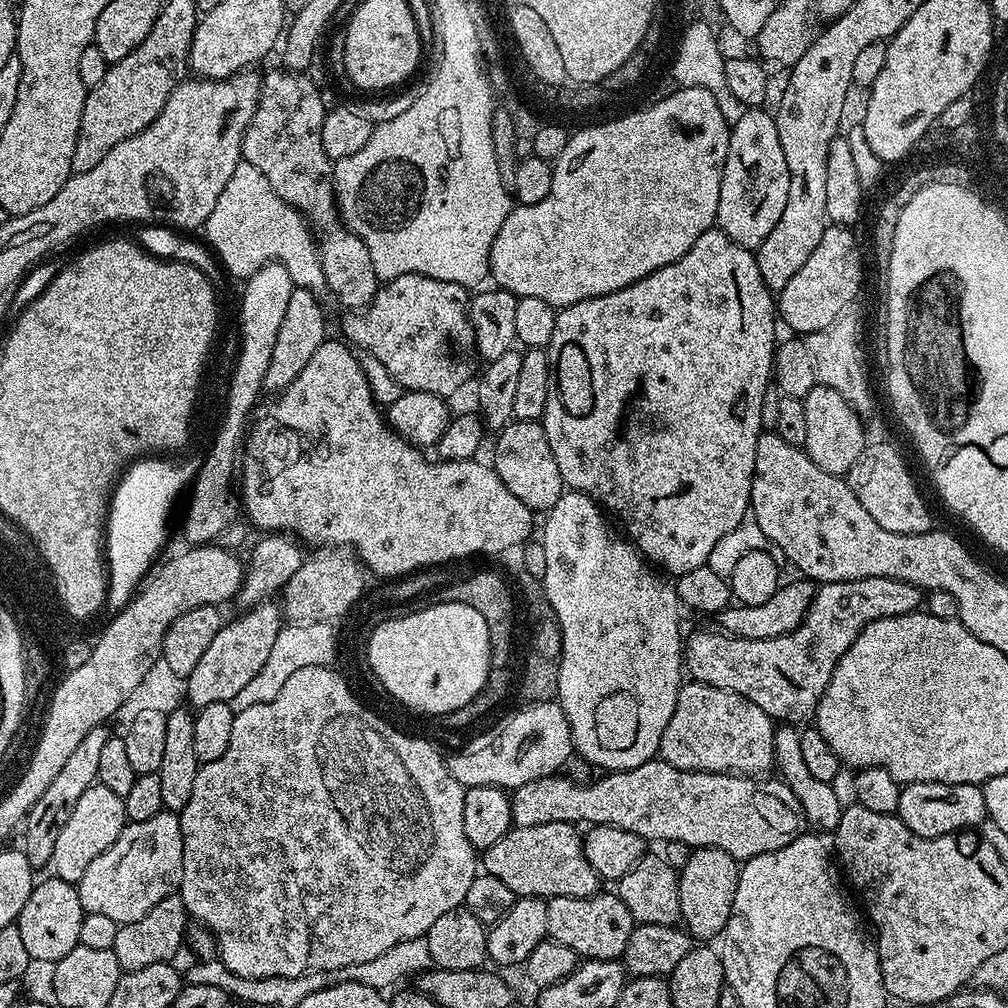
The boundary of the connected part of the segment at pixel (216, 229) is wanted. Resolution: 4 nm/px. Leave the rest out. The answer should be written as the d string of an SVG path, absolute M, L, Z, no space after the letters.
M241 162L234 166L230 182L226 182L222 194L218 194L218 202L214 202L214 210L210 210L206 231L207 243L219 263L239 278L252 276L263 264L277 262L290 270L290 278L297 288L315 289L324 279L318 246L307 220L274 194L262 170L252 164Z

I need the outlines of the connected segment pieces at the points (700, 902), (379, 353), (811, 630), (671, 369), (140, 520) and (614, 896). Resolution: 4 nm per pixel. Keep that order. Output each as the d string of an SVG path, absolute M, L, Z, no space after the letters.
M694 848L690 862L679 869L680 919L689 936L700 942L708 942L723 933L734 906L734 894L738 890L741 865L721 848Z
M402 274L393 280L383 281L367 308L343 313L343 339L357 349L365 348L363 351L367 355L378 358L378 362L386 366L386 370L396 379L401 389L409 392L426 390L430 394L448 398L451 397L451 392L458 391L468 379L471 381L478 368L476 335L468 317L469 303L469 289L460 284L442 282L438 278L422 274Z
M858 578L846 582L820 584L803 622L790 634L778 638L742 638L729 636L723 630L711 632L710 629L704 628L701 632L690 633L689 636L687 633L682 644L682 664L687 675L689 672L692 675L689 677L695 683L742 694L742 698L766 710L766 714L771 716L773 721L800 726L815 717L816 707L834 674L837 662L842 658L842 654L846 654L846 650L850 650L861 630L883 616L901 616L917 611L921 604L921 589L915 588L910 582L894 578Z
M719 230L702 234L702 238L698 238L698 242L694 242L694 246L690 246L690 250L682 254L678 262L662 266L654 274L614 294L583 300L557 311L552 341L546 349L552 367L552 389L546 398L542 423L546 430L546 442L550 442L550 451L558 461L558 474L562 474L565 485L571 491L586 493L613 517L620 516L627 539L653 565L661 564L665 568L663 571L672 572L673 577L705 567L710 550L714 550L718 541L730 534L730 530L734 530L734 526L738 526L749 515L754 450L762 431L762 402L774 376L778 343L776 324L778 328L778 304L766 282L762 282L762 274L758 274L755 255L741 244L735 244L725 232Z
M141 458L128 465L115 485L106 517L106 575L108 578L106 604L109 609L123 608L132 599L141 581L149 575L153 567L152 559L159 554L160 547L168 536L168 519L172 516L172 507L183 492L185 495L189 491L192 481L196 478L198 468L195 463L179 464L172 459L176 458Z
M601 890L594 896L554 896L548 900L548 935L553 940L562 942L562 946L570 946L577 957L584 960L620 960L626 950L626 942L630 942L630 934L634 921L630 910L626 910L626 902L615 892Z

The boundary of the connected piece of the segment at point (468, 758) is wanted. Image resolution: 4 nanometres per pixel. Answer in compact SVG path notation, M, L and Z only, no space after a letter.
M556 700L537 704L525 703L524 708L512 712L497 728L476 736L465 748L447 757L450 774L465 788L494 786L511 790L534 778L555 776L571 756L572 731L566 722L566 714Z

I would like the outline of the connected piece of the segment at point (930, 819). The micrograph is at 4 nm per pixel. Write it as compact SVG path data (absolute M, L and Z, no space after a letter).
M942 782L903 785L898 798L898 810L895 813L903 824L910 826L910 830L914 830L914 834L922 838L938 838L951 832L979 829L987 814L986 798L981 785Z

